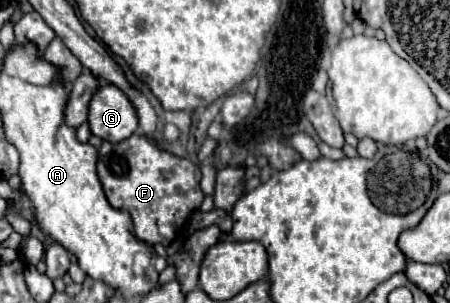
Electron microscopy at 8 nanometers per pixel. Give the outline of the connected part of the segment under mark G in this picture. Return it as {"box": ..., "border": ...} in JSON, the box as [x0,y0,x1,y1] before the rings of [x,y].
{"box":[88,85,138,141],"border":[[[104,85],[90,99],[88,125],[90,133],[104,141],[124,141],[138,129],[138,117],[116,85]]]}

